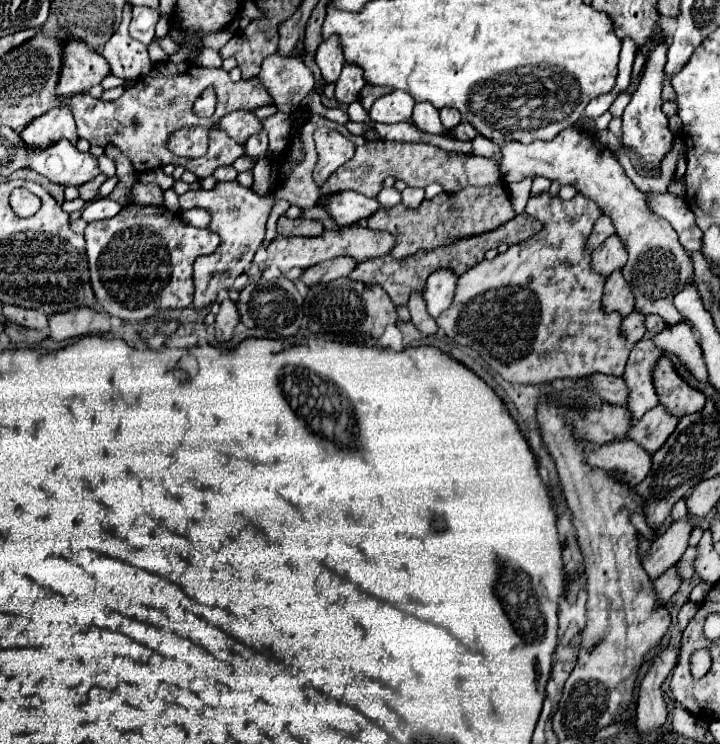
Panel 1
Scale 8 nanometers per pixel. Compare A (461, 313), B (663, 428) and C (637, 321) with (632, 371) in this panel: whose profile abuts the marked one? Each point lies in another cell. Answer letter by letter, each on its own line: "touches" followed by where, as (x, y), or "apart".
A: touches (626, 361)
B: touches (644, 413)
C: touches (638, 341)

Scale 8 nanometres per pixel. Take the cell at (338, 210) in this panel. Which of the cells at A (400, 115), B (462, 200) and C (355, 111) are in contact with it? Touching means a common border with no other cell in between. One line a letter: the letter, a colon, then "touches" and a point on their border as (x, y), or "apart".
A: apart
B: touches (372, 215)
C: apart

